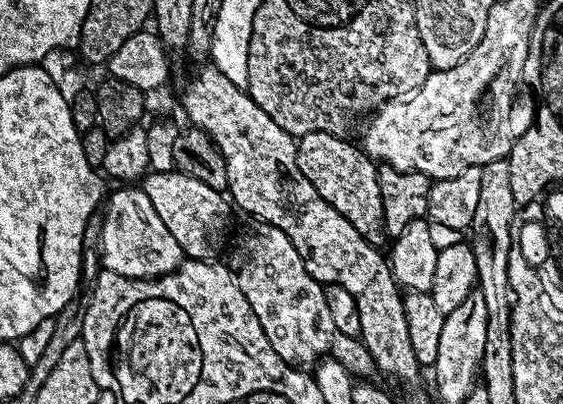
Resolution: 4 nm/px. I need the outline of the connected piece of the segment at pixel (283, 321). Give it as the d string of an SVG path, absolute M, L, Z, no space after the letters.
M255 220L250 224L252 226L240 232L231 250L229 265L235 272L241 292L245 292L245 300L249 300L249 308L253 308L253 316L261 320L261 328L265 328L273 352L296 368L307 368L333 351L348 374L374 375L377 370L375 362L362 341L346 338L335 331L329 307L325 305L324 283L305 272L305 264L301 264L301 256L297 256L297 248L293 248L289 236L268 222Z

